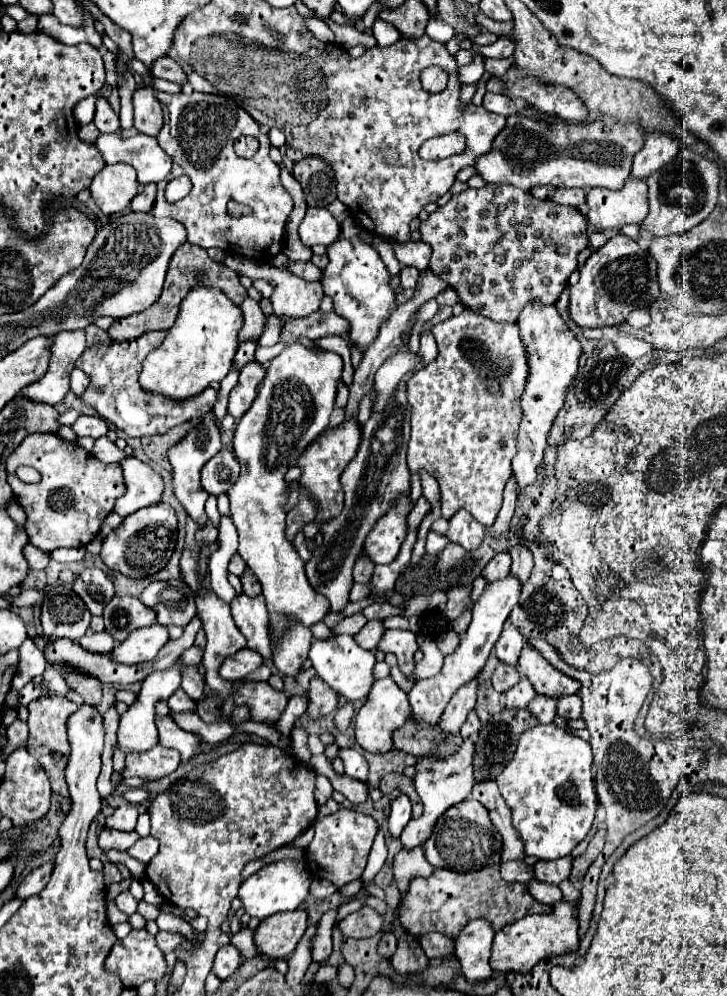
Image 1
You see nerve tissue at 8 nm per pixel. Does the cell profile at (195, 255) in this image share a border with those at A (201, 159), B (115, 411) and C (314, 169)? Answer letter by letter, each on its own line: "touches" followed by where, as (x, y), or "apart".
A: touches (197, 245)
B: touches (138, 335)
C: apart

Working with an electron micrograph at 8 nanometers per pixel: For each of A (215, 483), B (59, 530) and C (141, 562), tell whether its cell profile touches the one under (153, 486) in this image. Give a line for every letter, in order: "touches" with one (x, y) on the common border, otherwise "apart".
A: apart
B: touches (124, 484)
C: touches (143, 507)

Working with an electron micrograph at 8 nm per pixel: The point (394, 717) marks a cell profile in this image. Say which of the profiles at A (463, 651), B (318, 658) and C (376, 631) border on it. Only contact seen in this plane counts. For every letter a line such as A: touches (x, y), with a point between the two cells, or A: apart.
A: touches (409, 704)
B: touches (368, 693)
C: apart

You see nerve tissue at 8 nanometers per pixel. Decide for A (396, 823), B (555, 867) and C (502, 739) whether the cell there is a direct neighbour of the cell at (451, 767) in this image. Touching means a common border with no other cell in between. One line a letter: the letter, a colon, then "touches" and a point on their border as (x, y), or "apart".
A: touches (403, 828)
B: apart
C: touches (472, 763)

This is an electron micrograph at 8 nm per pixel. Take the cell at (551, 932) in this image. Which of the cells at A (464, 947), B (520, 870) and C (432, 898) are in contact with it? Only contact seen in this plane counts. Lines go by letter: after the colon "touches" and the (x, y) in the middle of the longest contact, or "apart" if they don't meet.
A: touches (491, 954)
B: apart
C: touches (524, 917)

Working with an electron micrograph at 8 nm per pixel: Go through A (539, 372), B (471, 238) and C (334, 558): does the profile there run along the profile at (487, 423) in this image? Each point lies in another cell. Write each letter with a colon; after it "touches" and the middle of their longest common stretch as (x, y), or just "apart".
A: touches (519, 396)
B: touches (489, 317)
C: touches (409, 400)

